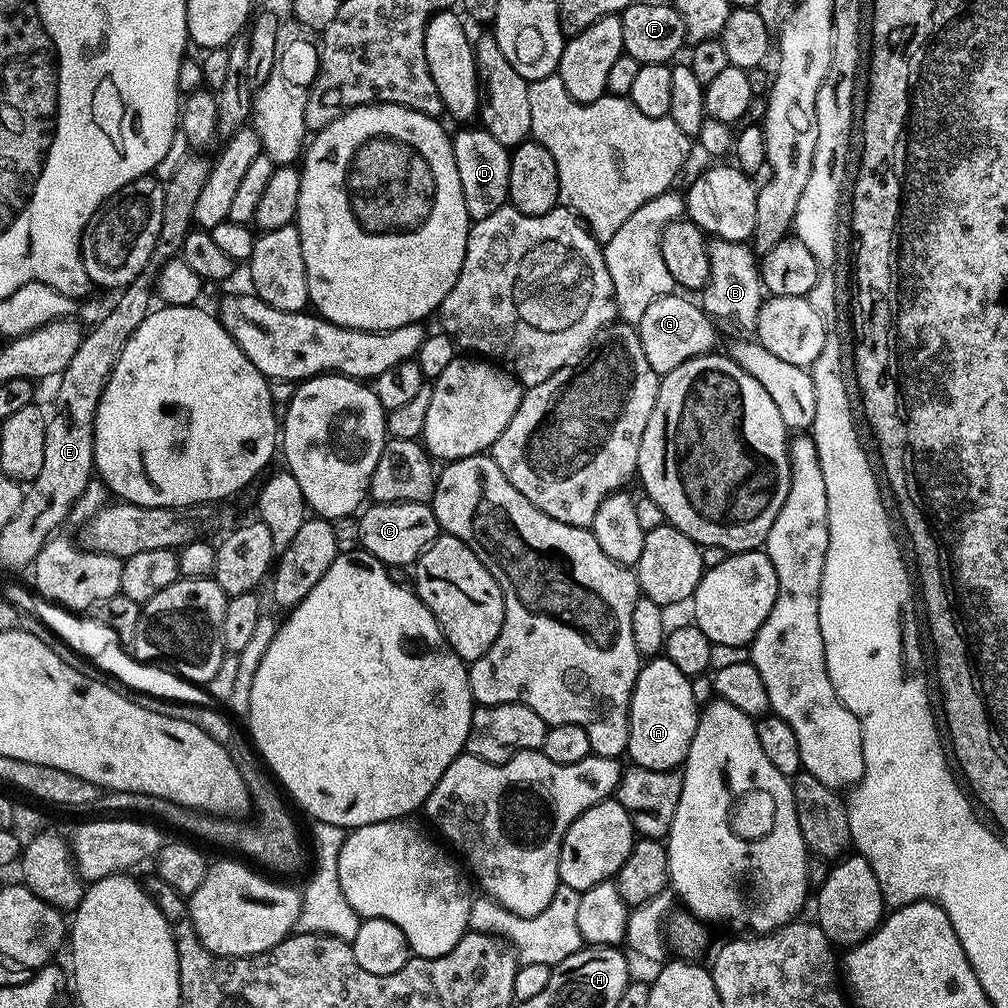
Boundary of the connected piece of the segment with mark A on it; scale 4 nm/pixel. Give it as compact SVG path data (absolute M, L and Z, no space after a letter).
M663 654L641 663L628 711L627 759L640 768L663 772L679 769L688 757L699 721L691 679Z

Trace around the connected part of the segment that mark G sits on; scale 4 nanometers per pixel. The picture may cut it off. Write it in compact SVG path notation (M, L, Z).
M671 294L659 297L646 308L638 331L642 350L646 350L646 358L650 366L658 373L666 373L682 366L695 356L705 355L717 347L714 320L699 303L691 304L684 296Z

